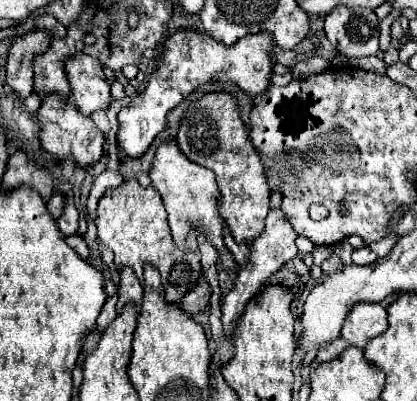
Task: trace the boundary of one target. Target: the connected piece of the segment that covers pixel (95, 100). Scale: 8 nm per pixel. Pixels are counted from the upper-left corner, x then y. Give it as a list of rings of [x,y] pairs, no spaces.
[[[76,53],[64,63],[68,83],[72,89],[70,99],[84,115],[92,115],[98,109],[108,109],[110,87],[106,83],[102,63],[86,53]]]

